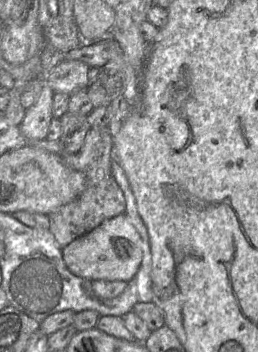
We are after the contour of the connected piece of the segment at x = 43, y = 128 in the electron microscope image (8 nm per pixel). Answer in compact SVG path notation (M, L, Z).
M44 85L37 101L26 110L19 129L28 141L46 139L53 119L52 102L55 92L49 85Z

